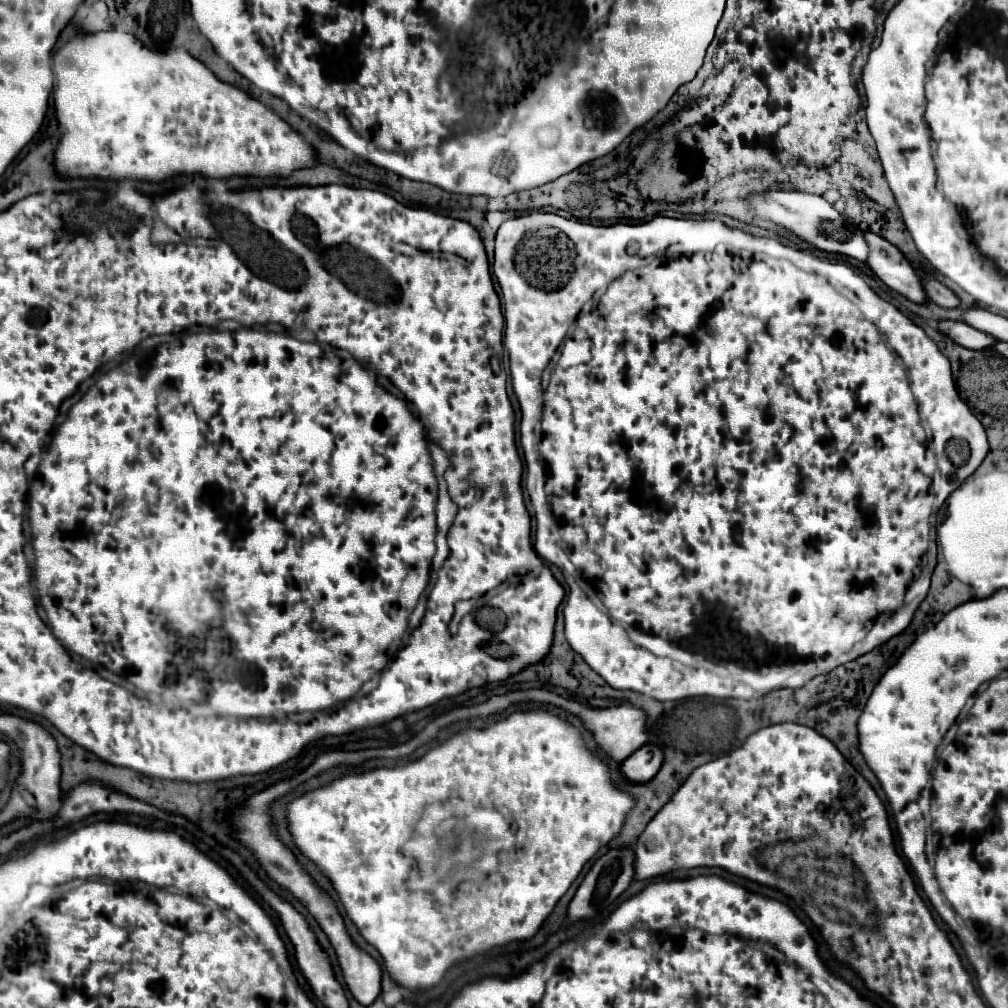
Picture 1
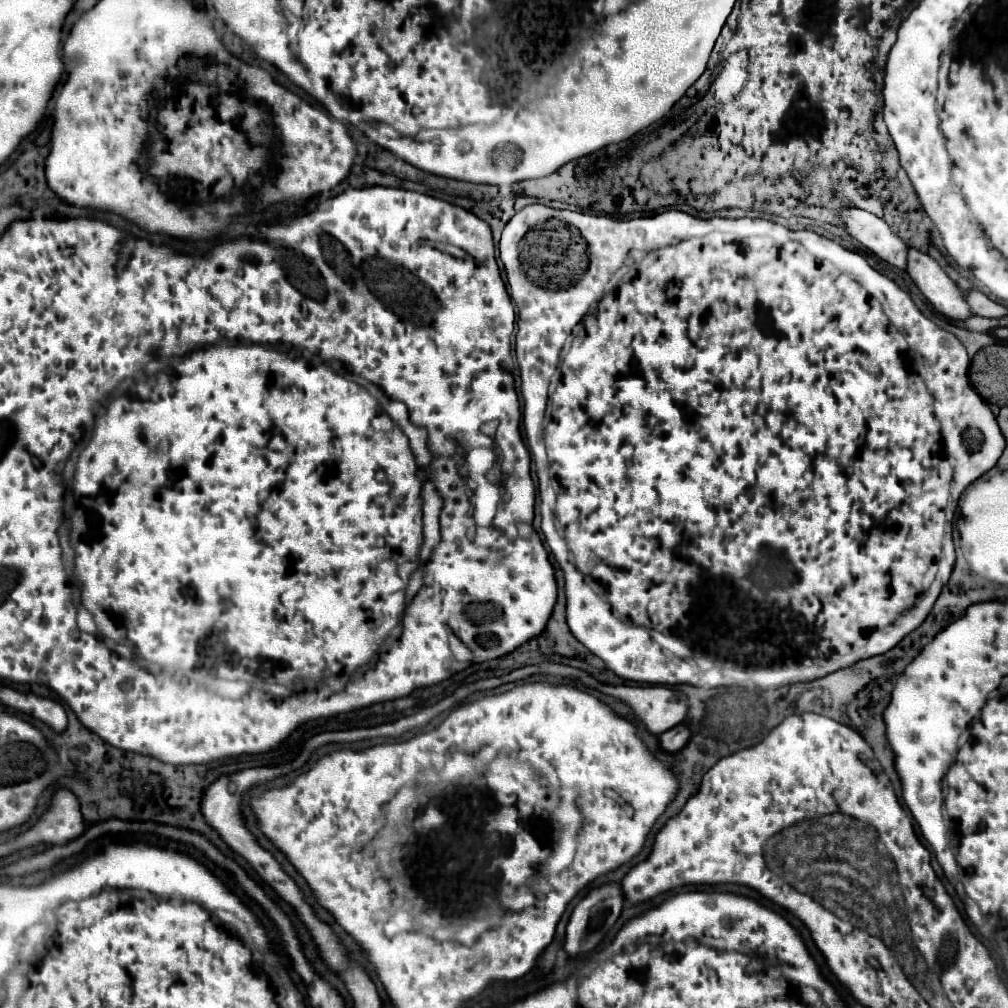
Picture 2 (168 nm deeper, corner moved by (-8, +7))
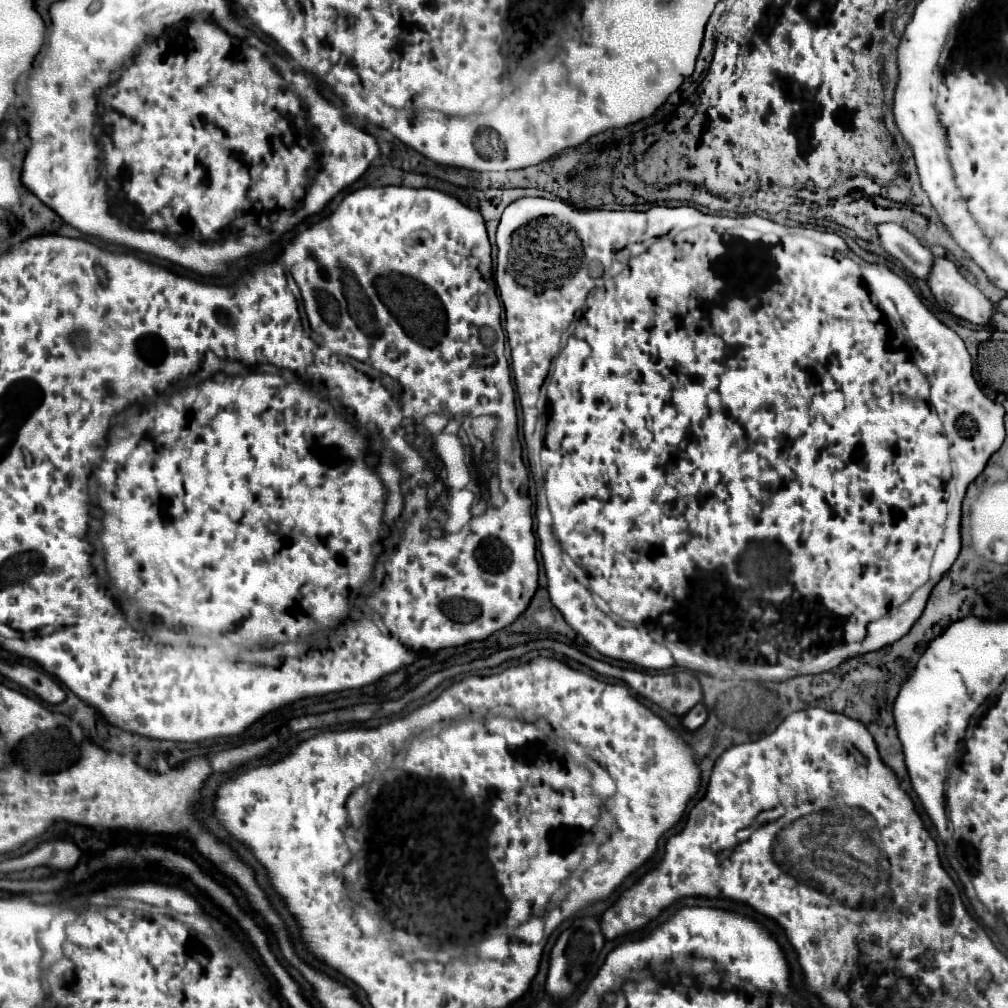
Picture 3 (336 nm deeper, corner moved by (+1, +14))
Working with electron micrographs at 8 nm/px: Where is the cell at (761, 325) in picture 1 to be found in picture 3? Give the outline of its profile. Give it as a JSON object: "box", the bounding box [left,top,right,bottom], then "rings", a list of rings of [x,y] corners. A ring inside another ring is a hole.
{"box":[494,197,1004,682],"rings":[[[524,197],[524,199],[518,199],[518,201],[514,201],[514,203],[510,203],[510,205],[508,205],[508,207],[506,207],[506,209],[504,209],[504,215],[502,215],[502,221],[500,221],[500,222],[499,222],[499,225],[498,225],[498,227],[497,227],[497,232],[496,232],[496,247],[497,247],[497,249],[498,249],[498,252],[497,252],[497,263],[496,263],[496,267],[495,267],[495,272],[494,272],[494,282],[495,282],[495,285],[496,285],[496,287],[498,287],[498,295],[500,295],[500,299],[502,299],[502,303],[504,303],[504,307],[506,307],[506,333],[508,333],[508,345],[510,345],[510,349],[512,349],[512,371],[514,371],[514,381],[516,381],[516,391],[518,391],[518,397],[520,397],[520,403],[522,403],[522,413],[524,413],[524,439],[526,439],[526,445],[528,445],[528,455],[538,455],[538,453],[540,453],[540,451],[541,451],[541,448],[542,448],[542,453],[540,453],[540,457],[542,457],[542,471],[544,471],[544,480],[543,480],[543,485],[541,485],[541,486],[539,486],[539,487],[538,487],[538,488],[537,488],[537,491],[536,491],[536,502],[535,502],[535,516],[536,516],[536,519],[538,519],[538,529],[536,529],[536,533],[538,533],[538,539],[540,539],[540,555],[542,555],[542,563],[544,563],[544,571],[546,571],[546,579],[548,579],[548,593],[550,593],[550,599],[552,599],[552,603],[554,603],[554,605],[556,605],[556,609],[558,609],[558,611],[560,611],[560,613],[562,613],[562,615],[564,615],[564,619],[566,619],[566,623],[568,623],[568,625],[570,625],[570,627],[572,627],[572,629],[576,629],[576,631],[578,631],[578,633],[580,633],[580,635],[582,635],[582,637],[584,637],[584,639],[586,639],[586,641],[588,641],[588,643],[590,643],[590,645],[592,645],[592,647],[596,647],[596,649],[598,649],[598,651],[600,651],[600,653],[602,653],[602,655],[608,655],[608,657],[612,657],[612,659],[620,659],[620,661],[628,661],[628,663],[634,663],[634,665],[640,665],[640,667],[644,667],[644,669],[656,669],[656,671],[660,671],[660,669],[670,669],[670,667],[676,667],[676,665],[677,665],[677,666],[681,666],[681,665],[682,665],[682,666],[684,666],[684,668],[685,668],[685,669],[688,669],[688,670],[691,670],[691,671],[693,671],[693,672],[696,672],[696,673],[697,673],[697,672],[704,672],[704,673],[707,673],[707,674],[709,674],[709,675],[711,675],[711,676],[716,676],[716,677],[720,677],[720,678],[732,678],[732,677],[734,677],[734,678],[735,678],[735,677],[736,677],[736,678],[741,678],[741,680],[746,680],[746,679],[747,679],[747,680],[754,680],[754,681],[758,681],[758,682],[768,682],[768,681],[762,681],[762,679],[758,679],[758,677],[756,677],[756,673],[752,673],[752,671],[750,671],[750,669],[746,669],[746,662],[744,662],[744,661],[758,661],[758,659],[762,659],[762,661],[766,661],[766,663],[768,663],[768,665],[784,665],[784,667],[786,667],[786,671],[778,671],[778,673],[776,673],[776,675],[774,675],[774,681],[784,681],[784,679],[790,679],[790,677],[796,677],[796,676],[799,676],[799,675],[816,675],[816,674],[820,674],[820,673],[824,673],[824,672],[830,672],[830,671],[832,671],[832,670],[833,670],[833,669],[834,669],[834,667],[838,667],[838,665],[840,665],[840,663],[842,663],[842,661],[846,661],[846,659],[850,659],[850,657],[856,657],[856,655],[864,655],[864,653],[868,653],[868,651],[878,651],[878,649],[882,649],[882,647],[886,647],[886,645],[892,645],[892,643],[894,643],[894,641],[898,641],[898,639],[900,639],[900,637],[904,637],[904,635],[906,635],[906,633],[908,633],[908,631],[910,631],[910,627],[912,627],[912,625],[914,625],[914,623],[916,623],[916,621],[918,621],[918,617],[920,617],[920,615],[922,615],[922,611],[924,611],[924,607],[926,607],[926,601],[928,601],[928,595],[930,595],[930,591],[932,591],[932,587],[934,587],[934,585],[936,585],[936,583],[938,583],[938,581],[940,581],[940,579],[942,579],[942,575],[944,575],[944,573],[946,573],[946,571],[948,571],[948,569],[950,569],[950,567],[952,567],[952,563],[954,563],[954,561],[956,561],[956,557],[958,557],[958,551],[960,551],[960,521],[962,521],[962,499],[964,499],[964,493],[966,493],[966,487],[968,487],[968,485],[970,485],[970,483],[972,483],[972,481],[974,481],[974,479],[976,479],[976,477],[978,477],[978,475],[980,475],[980,473],[982,473],[982,471],[984,471],[984,467],[986,467],[986,463],[988,463],[988,459],[990,459],[990,457],[992,457],[992,455],[994,455],[994,453],[996,453],[996,451],[998,451],[998,449],[1000,449],[1000,445],[1002,445],[1002,441],[1004,441],[1004,407],[1002,407],[1002,405],[1000,405],[1000,403],[996,403],[996,401],[994,401],[994,399],[990,399],[990,397],[988,397],[988,395],[986,395],[986,393],[984,393],[984,391],[982,391],[982,389],[980,389],[980,385],[978,385],[978,383],[976,383],[976,379],[974,379],[974,363],[972,363],[972,357],[970,357],[970,353],[968,353],[968,349],[966,349],[966,345],[964,345],[964,341],[962,341],[962,339],[960,339],[960,337],[958,337],[958,335],[956,335],[956,333],[954,333],[954,331],[952,331],[952,329],[950,329],[950,327],[946,327],[946,325],[944,325],[944,323],[942,323],[942,321],[938,321],[938,319],[936,319],[936,317],[934,317],[934,313],[932,313],[932,311],[930,311],[930,309],[928,309],[928,307],[926,307],[926,305],[924,305],[924,303],[922,303],[922,301],[920,301],[920,297],[918,297],[918,295],[916,295],[916,293],[914,293],[914,291],[912,291],[912,287],[910,287],[910,285],[908,285],[908,283],[906,283],[906,281],[904,281],[904,279],[902,279],[902,277],[898,277],[898,275],[896,275],[896,273],[892,273],[892,271],[890,271],[890,269],[888,269],[888,267],[884,267],[884,265],[872,265],[872,263],[869,263],[869,262],[866,262],[866,261],[864,261],[864,260],[862,260],[862,259],[860,259],[860,258],[859,258],[859,257],[858,257],[858,256],[857,256],[857,255],[856,255],[856,254],[855,254],[855,253],[854,253],[854,252],[853,252],[853,251],[851,251],[851,250],[850,250],[850,249],[849,249],[849,248],[848,248],[848,247],[846,247],[846,243],[844,243],[844,241],[842,241],[842,239],[840,239],[840,237],[839,237],[839,236],[838,236],[838,235],[837,235],[837,234],[835,234],[835,233],[831,233],[831,232],[825,232],[825,231],[820,231],[820,230],[818,230],[818,229],[815,229],[815,228],[813,228],[813,227],[788,227],[788,229],[786,229],[786,227],[782,227],[782,225],[778,225],[778,223],[776,223],[776,222],[774,222],[774,221],[771,221],[771,220],[770,220],[770,219],[767,219],[767,218],[764,218],[764,217],[761,217],[761,216],[759,216],[759,215],[757,215],[757,214],[754,214],[754,213],[753,213],[753,214],[749,214],[749,215],[743,215],[743,216],[742,216],[742,215],[737,215],[737,217],[736,217],[736,216],[732,216],[732,217],[730,217],[730,216],[726,216],[726,215],[718,215],[718,214],[706,214],[706,213],[702,213],[702,212],[700,212],[700,211],[698,211],[698,209],[694,209],[694,207],[662,207],[662,205],[654,205],[654,207],[652,207],[652,209],[648,209],[648,211],[610,211],[610,210],[604,210],[604,209],[599,209],[599,210],[597,210],[597,209],[588,209],[588,210],[580,210],[580,209],[576,209],[576,208],[573,208],[573,209],[572,209],[572,207],[571,207],[571,206],[570,206],[570,205],[566,205],[566,203],[562,203],[562,201],[552,201],[552,199],[542,199],[542,197]],[[684,225],[696,225],[696,227],[698,227],[698,229],[696,229],[696,227],[690,227],[690,229],[684,229]],[[676,227],[678,227],[678,229],[676,229]],[[670,229],[672,229],[672,233],[668,233],[668,231],[670,231]],[[786,231],[788,231],[788,233],[786,233]],[[660,235],[664,235],[664,237],[660,237]],[[724,235],[728,235],[728,237],[724,237]],[[730,235],[732,235],[732,237],[730,237]],[[582,237],[584,237],[584,239],[582,239]],[[722,237],[724,237],[724,243],[722,243]],[[742,239],[743,239],[743,240],[745,240],[745,241],[742,241]],[[814,241],[818,241],[818,243],[814,243]],[[642,242],[644,242],[644,245],[647,245],[647,246],[648,246],[648,245],[650,245],[650,249],[648,249],[648,251],[644,251],[644,252],[641,252],[641,253],[640,253],[640,254],[639,254],[639,255],[638,255],[638,256],[636,256],[636,255],[634,255],[634,253],[632,253],[632,252],[628,252],[628,251],[636,251],[636,244],[637,244],[637,245],[638,245],[638,244],[639,244],[639,245],[640,245],[640,244],[641,244],[641,243],[642,243]],[[764,243],[766,243],[766,245],[764,245]],[[820,243],[822,243],[822,245],[820,245]],[[824,245],[826,245],[826,247],[824,247]],[[768,247],[770,247],[770,249],[768,249]],[[828,247],[830,247],[830,249],[828,249]],[[832,249],[838,249],[838,251],[840,251],[840,253],[838,253],[838,251],[832,251]],[[722,253],[724,253],[724,255],[722,255]],[[770,253],[774,253],[774,255],[772,255],[772,257],[774,257],[774,265],[776,265],[776,283],[774,283],[774,285],[772,285],[772,281],[774,281],[774,269],[772,269],[772,257],[770,257]],[[629,255],[630,255],[630,256],[629,256]],[[716,257],[718,257],[718,259],[716,259]],[[714,259],[716,259],[716,261],[714,261]],[[764,259],[766,259],[766,261],[764,261]],[[712,261],[714,261],[714,265],[716,265],[716,267],[714,267],[714,273],[716,273],[716,275],[714,275],[714,273],[712,273]],[[615,275],[616,275],[616,277],[613,277],[613,276],[615,276]],[[716,277],[720,277],[720,279],[722,279],[722,281],[720,281],[720,279],[716,279]],[[604,278],[610,278],[610,279],[605,279],[605,280],[606,280],[606,281],[605,281],[605,280],[604,280]],[[724,283],[728,283],[728,285],[726,285],[726,287],[728,287],[728,291],[730,291],[730,293],[734,293],[734,295],[738,295],[738,297],[728,297],[728,299],[724,299],[724,301],[722,301],[722,303],[712,303],[712,305],[710,305],[710,303],[706,303],[706,301],[714,301],[714,299],[716,299],[716,297],[718,297],[718,295],[720,295],[720,291],[722,291],[722,289],[724,289]],[[768,285],[772,285],[772,287],[770,287],[770,289],[768,289],[768,293],[766,293],[766,295],[764,295],[764,297],[762,297],[762,301],[760,301],[760,305],[758,305],[758,309],[756,309],[756,305],[752,305],[752,303],[750,303],[750,301],[748,301],[748,299],[760,299],[760,293],[764,293],[764,289],[766,289],[766,287],[768,287]],[[601,286],[602,286],[602,287],[601,287]],[[597,287],[600,287],[600,289],[594,289],[594,288],[597,288]],[[592,289],[594,289],[594,291],[592,291]],[[698,291],[700,291],[700,297],[698,297],[698,299],[696,299],[696,293],[698,293]],[[588,293],[590,293],[590,295],[588,295]],[[586,297],[588,297],[588,299],[586,299]],[[740,297],[748,297],[748,299],[740,299]],[[582,305],[584,305],[584,307],[582,307]],[[578,309],[582,309],[582,315],[580,315],[580,317],[578,317],[578,319],[576,319],[576,327],[574,327],[574,331],[572,331],[572,335],[570,335],[570,337],[568,337],[568,343],[566,343],[566,347],[564,347],[564,349],[560,349],[560,353],[559,353],[559,354],[558,354],[558,355],[556,355],[556,353],[558,353],[558,347],[560,347],[560,337],[562,337],[562,333],[564,333],[564,331],[566,331],[566,325],[568,325],[568,323],[570,323],[570,321],[572,321],[572,317],[574,317],[574,313],[576,313],[576,311],[578,311]],[[668,309],[670,309],[670,311],[668,311]],[[794,311],[796,311],[796,313],[794,313]],[[638,319],[640,319],[640,321],[638,321]],[[636,321],[638,321],[638,323],[636,323]],[[622,335],[624,335],[624,337],[628,337],[628,341],[626,341],[626,339],[624,339],[624,337],[622,337]],[[620,339],[624,339],[624,341],[622,341],[622,343],[620,343]],[[620,345],[622,345],[622,347],[620,347]],[[554,355],[556,355],[556,357],[554,357]],[[552,357],[554,357],[554,359],[553,359],[553,360],[552,360]],[[550,363],[551,363],[551,365],[550,365]],[[916,365],[918,365],[918,367],[920,367],[920,369],[918,369],[918,367],[916,367]],[[548,369],[549,369],[549,372],[548,372]],[[920,371],[922,371],[922,373],[924,373],[924,375],[926,375],[926,377],[928,377],[928,379],[926,379],[926,377],[924,377],[924,375],[922,375],[922,373],[920,373]],[[546,377],[547,377],[547,378],[546,378]],[[545,379],[546,379],[546,380],[545,380]],[[544,381],[545,381],[545,382],[546,382],[546,397],[548,397],[548,409],[550,409],[550,413],[548,413],[548,412],[547,412],[547,407],[546,407],[546,406],[545,406],[545,402],[546,402],[546,398],[542,398],[542,393],[543,393],[543,390],[542,390],[542,389],[541,389],[541,388],[542,388],[542,386],[543,386],[543,383],[544,383]],[[928,381],[930,381],[930,385],[928,385]],[[930,397],[932,397],[932,403],[930,403]],[[936,413],[938,413],[938,415],[936,415]],[[582,415],[584,415],[584,417],[582,417]],[[545,417],[547,417],[547,418],[548,418],[548,420],[544,420],[544,419],[543,419],[543,418],[545,418]],[[938,417],[940,417],[940,419],[938,419]],[[547,422],[548,422],[548,425],[546,425],[546,424],[547,424]],[[586,423],[588,423],[588,425],[586,425]],[[942,423],[944,423],[944,427],[942,427]],[[545,427],[546,427],[546,435],[544,435],[544,433],[545,433]],[[944,431],[946,431],[946,435],[944,435]],[[578,435],[580,435],[580,437],[578,437]],[[543,437],[544,437],[544,445],[543,445]],[[946,437],[948,437],[948,439],[946,439]],[[572,441],[574,441],[574,443],[576,443],[576,449],[570,449],[570,445],[572,445]],[[580,447],[584,447],[584,449],[580,449]],[[946,509],[948,509],[948,515],[946,515]],[[942,535],[944,535],[944,537],[942,537]],[[940,539],[942,539],[942,541],[940,541]],[[560,545],[562,545],[562,549],[560,549]],[[616,549],[618,549],[618,551],[620,551],[620,553],[612,553],[612,551],[616,551]],[[934,549],[936,549],[936,551],[934,551]],[[614,555],[618,555],[618,557],[614,557]],[[620,555],[622,555],[622,557],[620,557]],[[932,555],[934,555],[934,557],[932,557]],[[822,561],[824,561],[824,563],[822,563]],[[930,563],[932,563],[932,567],[930,567]],[[816,565],[818,565],[818,569],[816,569]],[[638,567],[640,567],[640,569],[638,569]],[[928,569],[930,569],[930,579],[928,579]],[[628,571],[632,571],[632,573],[628,573]],[[864,573],[866,573],[866,577],[864,577]],[[830,575],[832,575],[832,577],[830,577]],[[858,575],[860,575],[860,577],[862,577],[862,579],[866,579],[866,583],[860,583],[860,585],[858,585],[858,583],[856,583],[856,581],[854,581],[854,579],[856,579],[856,577],[858,577]],[[694,579],[704,579],[704,581],[712,581],[712,585],[704,585],[704,589],[696,589],[696,593],[692,593],[692,581],[694,581]],[[914,589],[916,589],[916,591],[914,591]],[[678,591],[680,591],[680,593],[678,593]],[[912,591],[914,591],[914,593],[912,593]],[[690,593],[692,593],[692,597],[688,597],[688,595],[690,595]],[[910,593],[912,593],[912,595],[910,595]],[[680,595],[686,595],[686,597],[688,597],[688,617],[684,617],[684,633],[680,633],[680,636],[679,636],[679,635],[678,635],[678,633],[676,633],[676,631],[673,631],[673,630],[670,630],[670,631],[667,631],[667,630],[665,630],[665,629],[664,629],[664,628],[662,628],[662,627],[660,627],[660,626],[656,626],[656,627],[655,627],[655,628],[654,628],[654,629],[653,629],[653,630],[650,630],[650,628],[649,628],[649,624],[650,624],[650,623],[658,623],[658,619],[660,619],[660,617],[662,617],[662,615],[664,615],[664,613],[668,613],[668,611],[670,611],[670,613],[672,613],[672,611],[676,611],[676,607],[680,607],[680,605],[682,605],[682,601],[680,601]],[[672,597],[674,597],[674,609],[672,609]],[[908,597],[910,597],[910,599],[908,599]],[[906,599],[908,599],[908,601],[906,601]],[[706,601],[708,601],[708,603],[706,603]],[[900,603],[902,603],[902,605],[900,605]],[[780,605],[782,605],[782,607],[780,607]],[[897,606],[900,606],[900,609],[892,609],[892,613],[886,613],[886,612],[887,612],[887,611],[888,611],[888,609],[890,609],[890,608],[891,608],[891,607],[897,607]],[[706,609],[708,609],[708,611],[706,611]],[[736,609],[738,609],[738,611],[736,611]],[[720,613],[722,613],[722,615],[720,615]],[[730,613],[732,613],[732,615],[730,615]],[[604,614],[605,614],[605,615],[604,615]],[[878,617],[880,617],[880,618],[879,618],[879,619],[878,619]],[[836,619],[840,619],[840,621],[846,621],[846,623],[850,623],[850,621],[854,621],[854,623],[858,623],[858,625],[864,625],[864,627],[866,627],[866,629],[864,629],[864,637],[862,637],[862,639],[850,639],[850,637],[848,637],[848,635],[844,635],[844,625],[842,625],[842,629],[832,629],[832,621],[836,621]],[[702,621],[704,621],[704,625],[702,625]],[[868,623],[870,623],[870,625],[868,625]],[[836,633],[840,633],[840,635],[836,635]],[[681,637],[682,637],[682,638],[681,638]],[[682,639],[684,639],[684,641],[686,641],[686,643],[684,643],[684,641],[683,641],[683,640],[682,640]],[[744,639],[746,639],[746,641],[744,641]],[[690,645],[700,645],[700,647],[702,647],[702,649],[700,649],[700,648],[699,648],[699,647],[697,647],[697,646],[695,646],[695,647],[693,647],[693,646],[690,646]],[[730,645],[732,645],[732,647],[730,647]],[[738,647],[740,647],[740,649],[738,649]],[[703,649],[704,649],[704,650],[703,650]],[[711,653],[712,653],[712,654],[711,654]],[[725,657],[728,657],[728,658],[725,658]]]}

